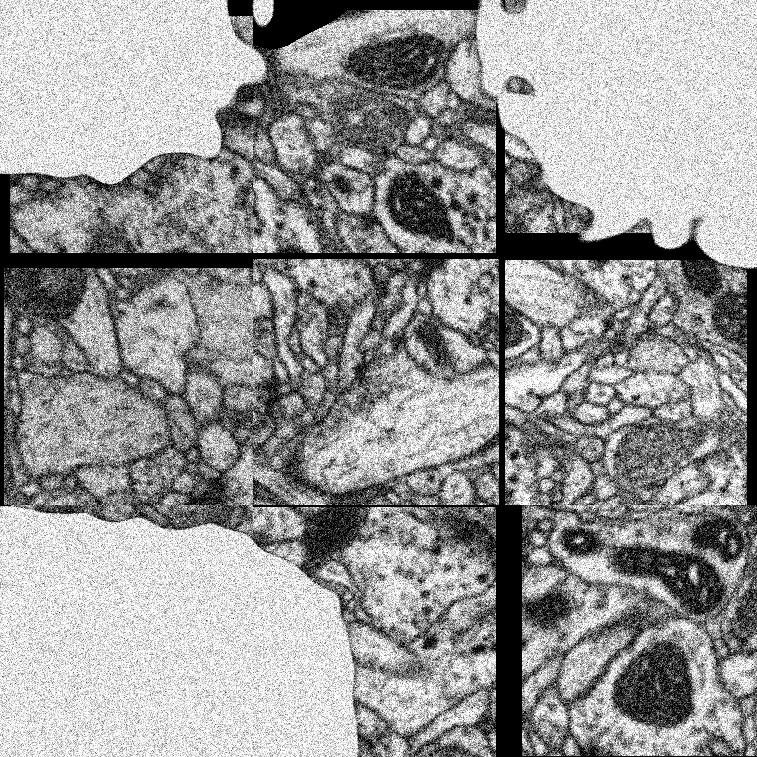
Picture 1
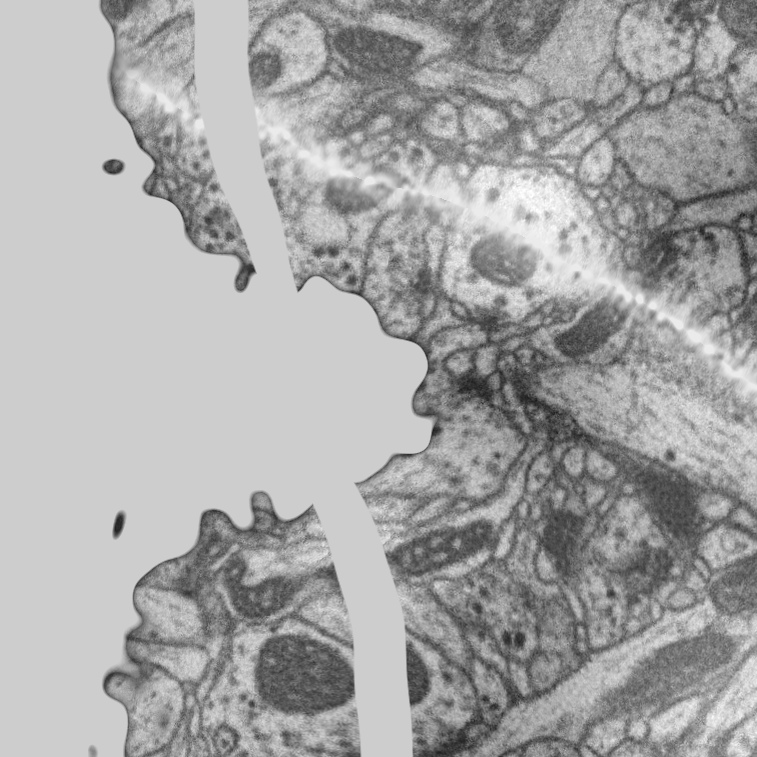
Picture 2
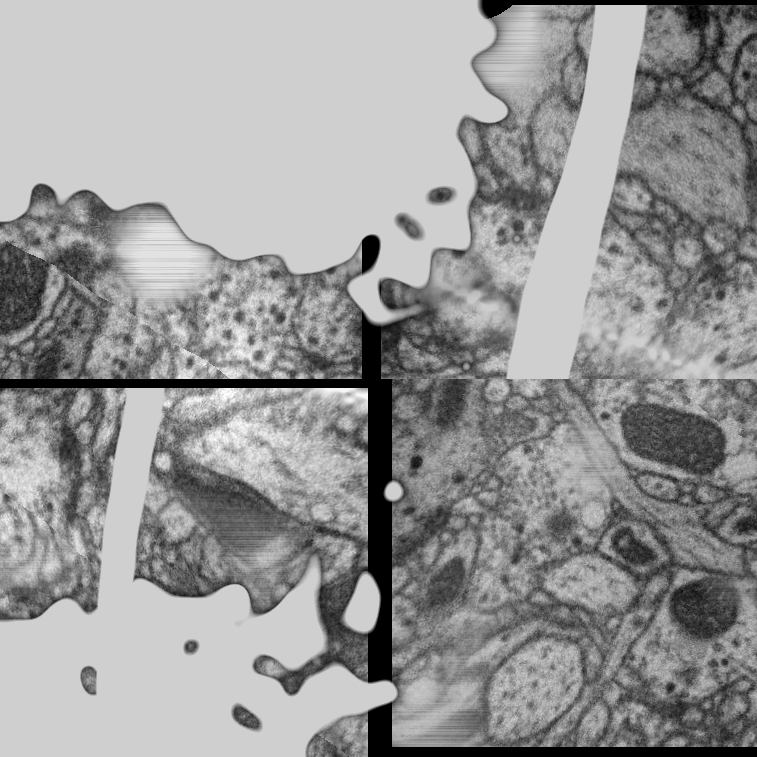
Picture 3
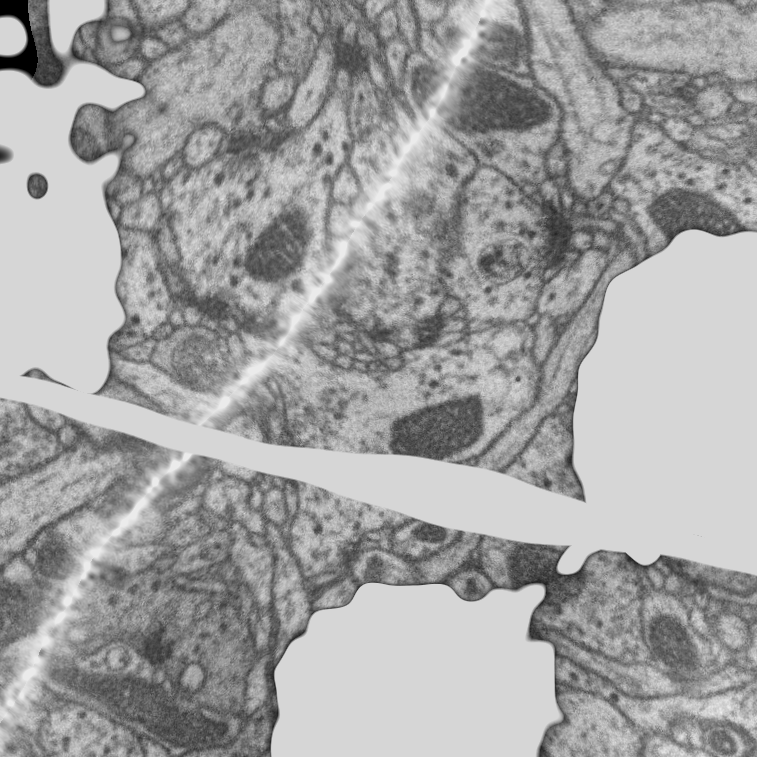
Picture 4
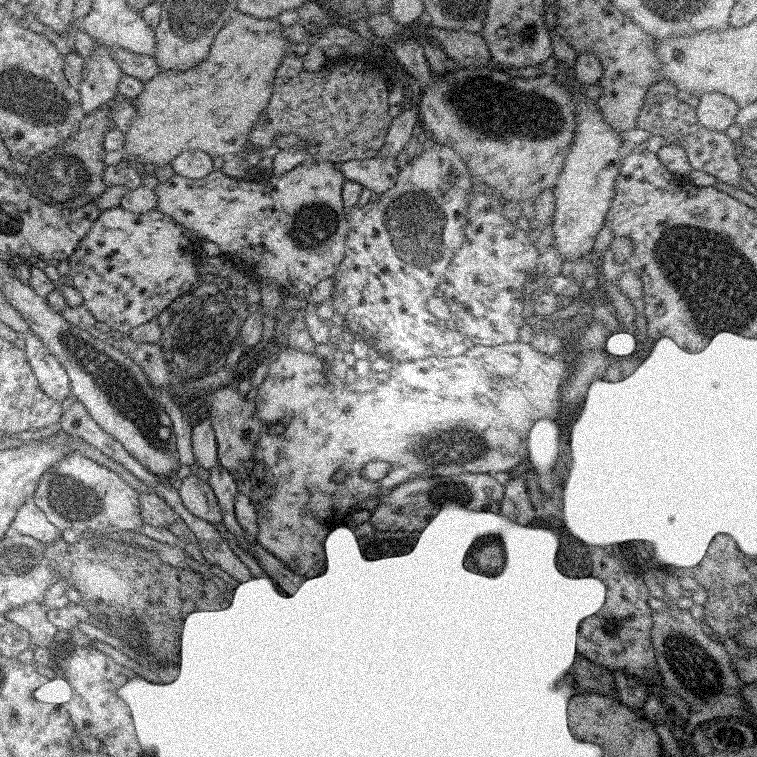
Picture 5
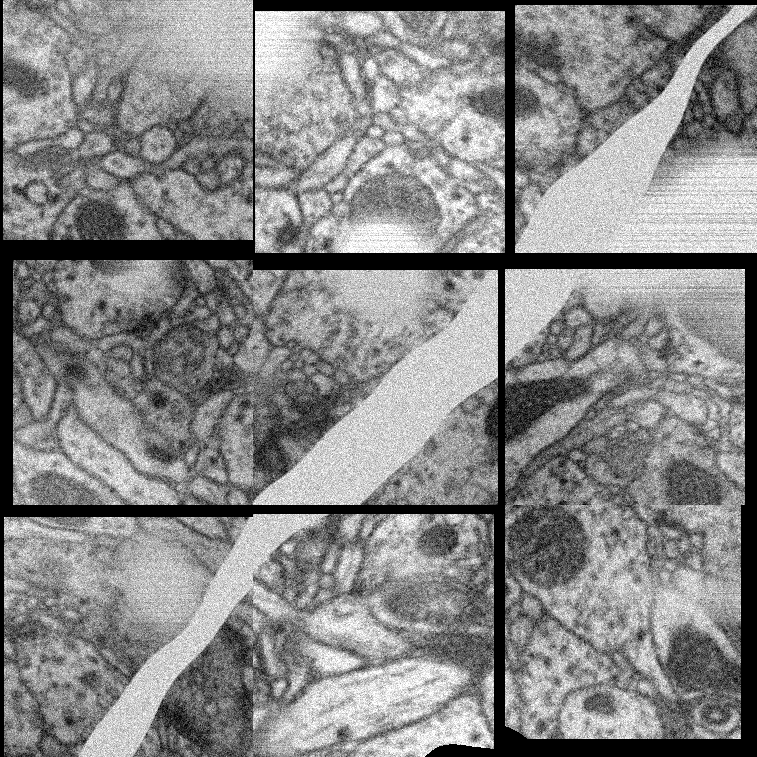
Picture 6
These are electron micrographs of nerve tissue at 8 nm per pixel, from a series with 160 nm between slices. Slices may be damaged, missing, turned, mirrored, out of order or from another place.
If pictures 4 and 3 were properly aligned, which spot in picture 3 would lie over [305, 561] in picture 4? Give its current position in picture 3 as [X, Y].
[19, 564]

